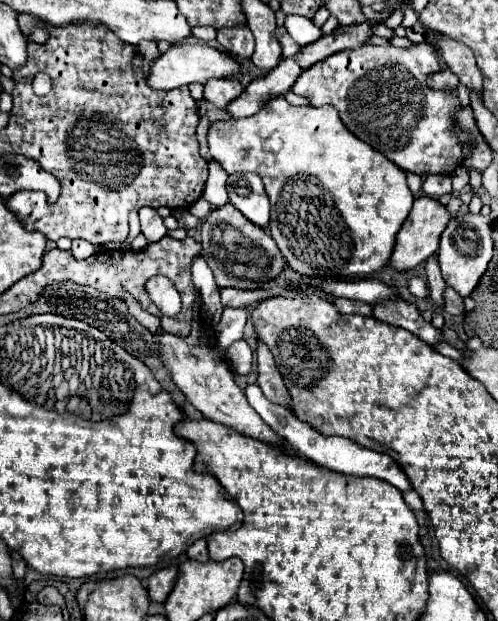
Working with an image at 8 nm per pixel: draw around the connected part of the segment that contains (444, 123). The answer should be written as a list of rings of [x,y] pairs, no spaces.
[[[430,42],[412,44],[410,48],[394,48],[390,44],[386,46],[368,44],[356,50],[336,52],[330,58],[324,58],[318,64],[310,66],[294,82],[292,92],[306,96],[312,106],[332,104],[340,112],[342,122],[352,134],[356,134],[360,140],[382,152],[402,170],[416,172],[420,176],[452,174],[462,164],[462,146],[454,136],[450,136],[454,110],[460,106],[460,100],[456,98],[454,92],[438,92],[426,86],[428,74],[436,70],[440,70],[440,52]]]

